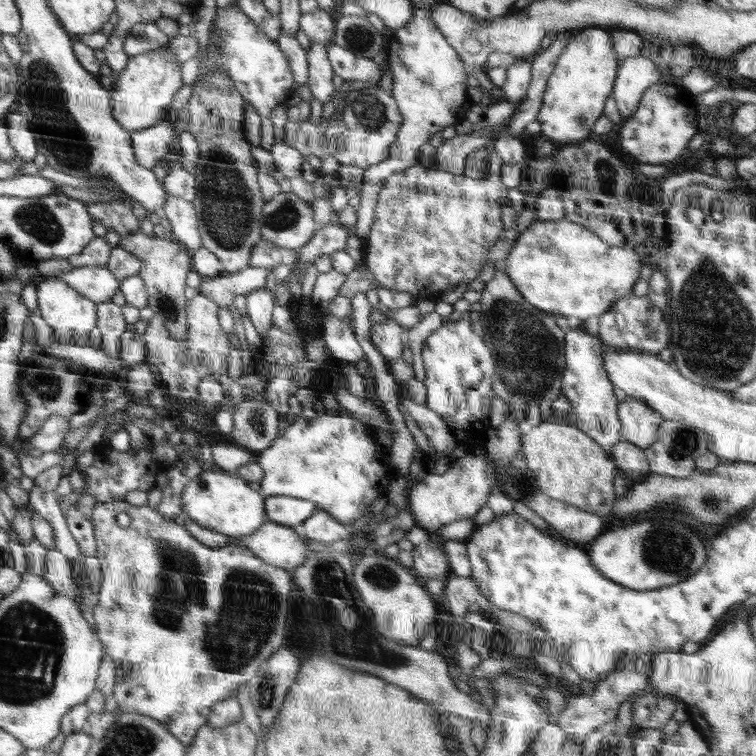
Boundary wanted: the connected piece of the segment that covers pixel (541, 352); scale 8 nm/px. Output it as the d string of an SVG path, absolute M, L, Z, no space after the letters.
M495 270L494 278L485 284L481 292L480 326L484 331L483 341L488 347L490 355L495 362L494 378L492 378L492 390L495 396L500 397L505 403L510 403L512 411L506 404L506 418L512 418L517 426L520 438L523 435L520 424L526 418L526 406L528 402L536 403L543 400L557 399L562 394L562 376L565 372L565 336L566 328L560 328L556 324L554 315L544 312L542 309L532 306L515 287L509 276L504 272Z

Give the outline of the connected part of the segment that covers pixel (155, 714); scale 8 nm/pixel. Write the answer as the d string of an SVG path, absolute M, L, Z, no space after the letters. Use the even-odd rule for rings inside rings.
M111 501L108 503L96 503L90 518L94 527L94 536L97 544L96 557L100 561L102 582L98 588L99 601L93 606L92 618L96 624L96 636L103 647L103 652L112 658L124 658L124 662L131 663L131 671L123 677L123 681L116 682L113 696L117 700L117 705L122 713L138 713L146 717L157 719L184 746L190 746L195 739L196 731L201 726L207 724L207 716L211 713L211 708L218 702L232 696L240 686L246 685L250 679L254 679L259 666L270 658L280 647L284 640L284 622L288 616L289 604L288 594L293 589L292 577L287 574L287 570L272 566L257 557L251 550L228 542L220 548L210 548L188 532L184 525L178 525L174 520L165 519L158 514L158 511L150 506L133 506L128 502ZM124 514L130 518L127 528L122 528L118 524L118 516Z

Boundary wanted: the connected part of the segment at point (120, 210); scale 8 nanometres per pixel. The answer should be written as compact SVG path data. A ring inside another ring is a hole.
M126 201L84 203L91 218L101 222L107 230L115 230L121 238L139 230L139 219Z

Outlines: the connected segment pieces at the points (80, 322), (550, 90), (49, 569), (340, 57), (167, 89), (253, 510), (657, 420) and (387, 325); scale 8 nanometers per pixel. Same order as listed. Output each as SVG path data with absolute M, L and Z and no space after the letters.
M58 276L42 281L36 287L37 307L41 310L41 317L53 328L55 340L62 344L90 344L90 331L97 325L98 320L97 304Z
M590 27L574 33L574 36L556 61L535 118L540 122L540 134L560 146L590 138L594 123L603 115L605 103L611 99L621 62L611 47L610 30Z
M54 548L49 549L45 558L44 577L57 591L65 595L75 592L75 580L73 579L73 564L69 558Z
M334 42L327 47L327 57L336 76L342 80L374 81L376 84L373 86L378 86L381 75L380 66L374 63L372 58L356 56Z
M167 45L130 57L126 68L114 74L116 85L112 89L111 96L112 114L124 130L132 134L134 131L150 128L163 120L166 108L183 85L180 65Z
M204 471L184 487L182 491L182 510L187 518L196 521L204 528L219 532L226 536L244 536L252 534L264 524L265 499L256 490L252 490L249 482L229 471Z
M629 397L618 403L618 419L621 428L621 438L646 449L657 438L656 434L663 417L643 401Z
M387 319L372 326L369 337L380 355L384 356L386 360L394 360L402 356L405 347L403 345L405 330L394 319Z

